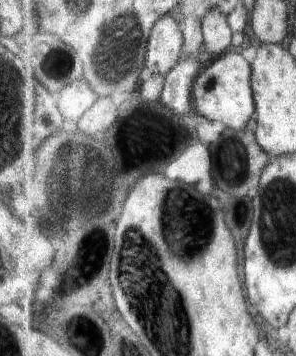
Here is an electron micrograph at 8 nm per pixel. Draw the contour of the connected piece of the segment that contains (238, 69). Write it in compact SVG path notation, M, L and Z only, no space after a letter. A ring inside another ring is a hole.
M229 51L208 61L195 83L195 107L208 121L222 121L229 129L245 131L257 112L253 62L239 51Z

